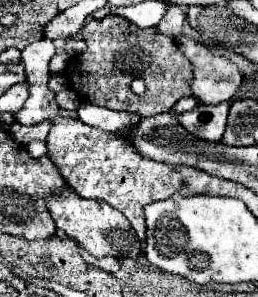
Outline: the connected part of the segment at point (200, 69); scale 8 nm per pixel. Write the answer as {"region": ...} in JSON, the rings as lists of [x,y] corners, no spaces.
{"region":[[[178,35],[176,43],[192,63],[192,97],[196,97],[198,103],[210,105],[230,101],[242,83],[240,69],[226,57],[212,53],[206,45],[188,35]]]}

